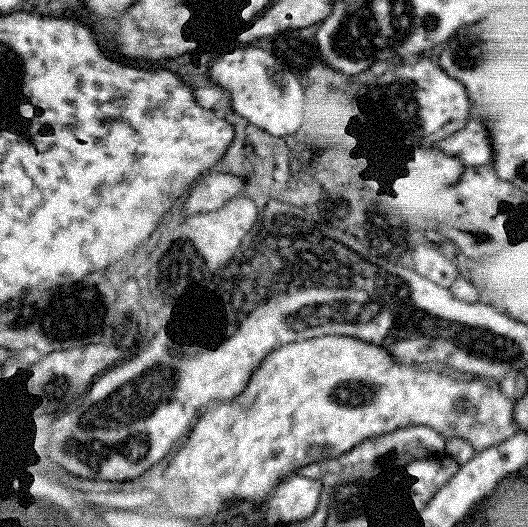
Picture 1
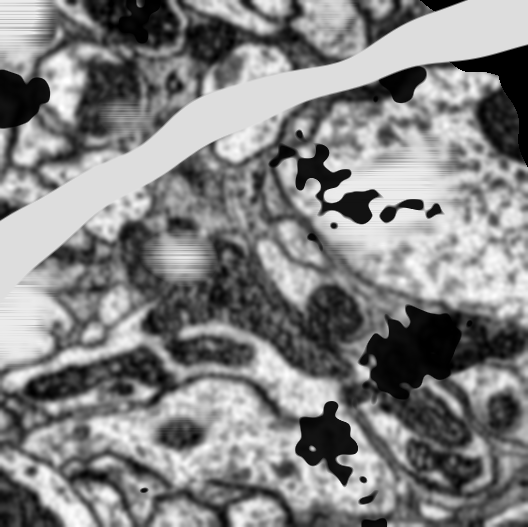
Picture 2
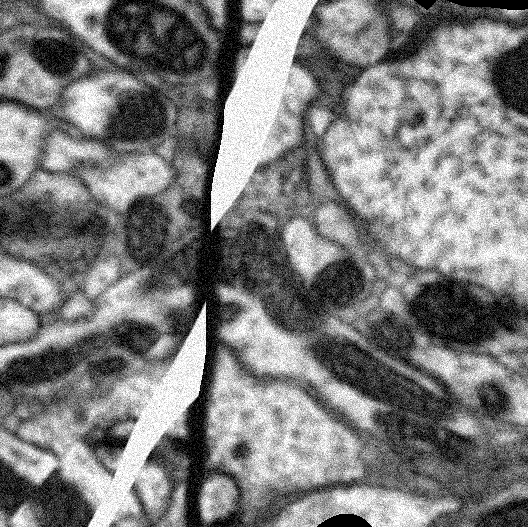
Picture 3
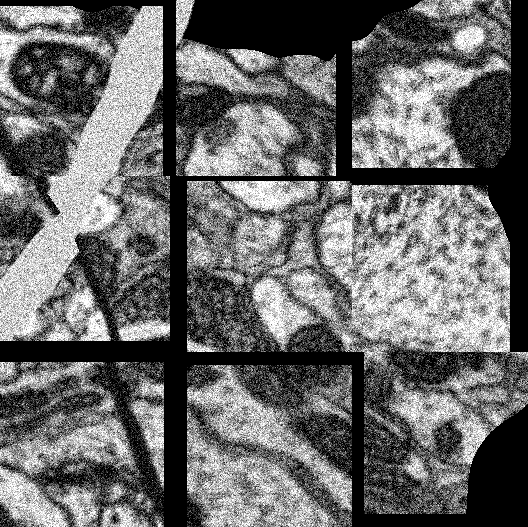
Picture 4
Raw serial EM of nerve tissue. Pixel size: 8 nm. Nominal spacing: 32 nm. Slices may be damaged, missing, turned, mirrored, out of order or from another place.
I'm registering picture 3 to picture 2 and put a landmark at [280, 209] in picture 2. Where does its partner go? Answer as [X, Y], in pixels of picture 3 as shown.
[323, 193]

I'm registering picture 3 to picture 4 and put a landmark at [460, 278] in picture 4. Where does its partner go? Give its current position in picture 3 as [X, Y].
[498, 192]

